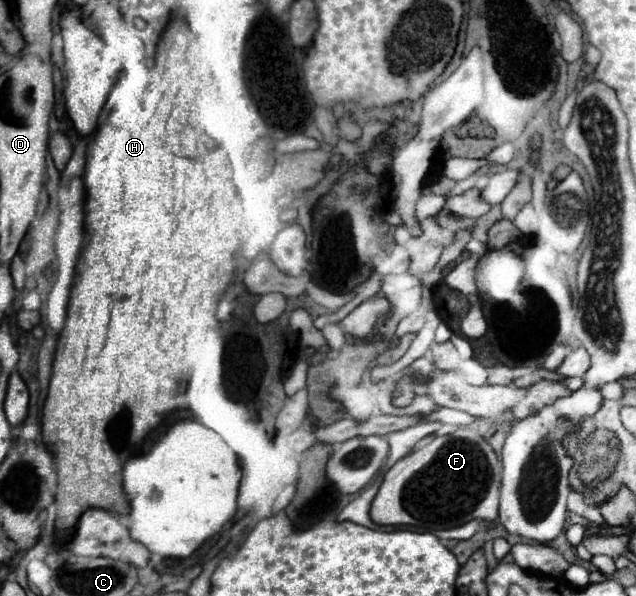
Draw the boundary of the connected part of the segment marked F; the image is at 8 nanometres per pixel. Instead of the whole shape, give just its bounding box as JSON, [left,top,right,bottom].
[370,429,502,531]

